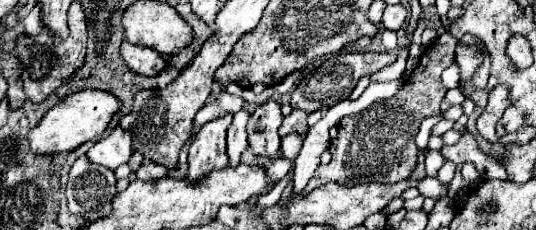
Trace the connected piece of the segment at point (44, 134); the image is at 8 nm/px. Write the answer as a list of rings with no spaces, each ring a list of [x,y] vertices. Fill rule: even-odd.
[[[81,90],[75,94],[69,94],[65,100],[55,104],[43,120],[29,132],[29,144],[31,150],[37,154],[57,154],[57,152],[69,152],[77,146],[101,138],[101,134],[107,130],[113,116],[119,112],[121,100],[113,96],[111,92],[103,90]]]

